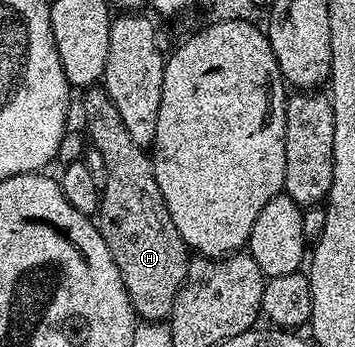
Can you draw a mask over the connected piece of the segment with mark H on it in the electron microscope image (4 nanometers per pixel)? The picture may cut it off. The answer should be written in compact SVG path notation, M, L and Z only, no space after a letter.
M95 86L85 89L82 100L82 116L86 119L86 132L90 135L92 148L100 152L107 170L107 184L101 189L102 203L98 205L96 223L116 266L122 275L128 296L134 307L135 317L142 320L165 321L169 317L172 306L176 302L176 294L186 277L186 268L192 259L184 238L180 238L180 230L176 230L176 222L172 222L172 214L168 214L168 206L164 202L164 194L160 194L160 186L156 186L153 159L147 149L141 148L124 130L124 122L120 118L116 106L112 106L112 98L108 98L105 87Z

